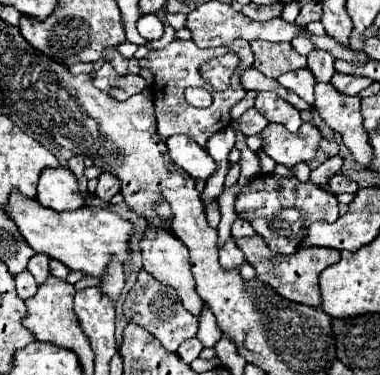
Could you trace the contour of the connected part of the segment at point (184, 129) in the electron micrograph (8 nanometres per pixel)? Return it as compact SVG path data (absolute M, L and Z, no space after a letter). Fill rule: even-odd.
M237 38L235 42L227 44L227 46L219 46L219 48L197 48L197 44L193 40L173 40L171 44L167 44L161 50L151 50L147 58L139 60L141 68L147 68L153 72L153 102L155 102L155 116L157 116L157 134L161 138L169 138L173 134L185 134L189 138L193 138L197 144L205 146L207 138L223 128L227 128L231 124L231 108L245 98L247 90L241 84L241 74L247 68L253 66L253 56L251 56L251 48L249 42L243 38ZM227 50L235 50L239 54L239 68L235 70L235 76L231 78L231 88L227 88L225 92L211 92L213 96L213 104L209 108L195 108L191 104L187 104L183 100L183 90L187 86L207 86L207 82L195 74L195 66L199 66L203 60L210 60L215 56L220 56Z

